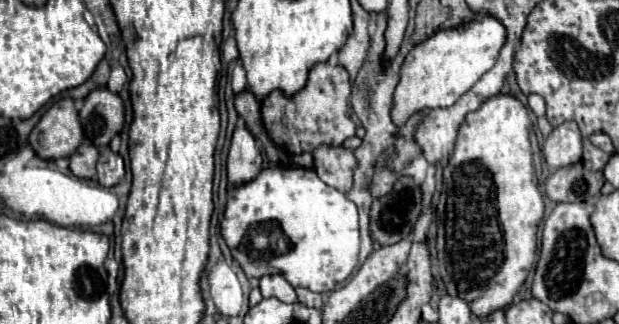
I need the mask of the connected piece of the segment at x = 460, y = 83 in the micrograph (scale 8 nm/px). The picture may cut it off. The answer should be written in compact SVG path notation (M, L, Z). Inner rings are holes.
M474 17L466 29L438 31L426 41L414 45L400 67L400 81L394 89L392 123L402 127L414 113L448 107L456 103L498 59L498 53L506 41L506 29L494 17Z

